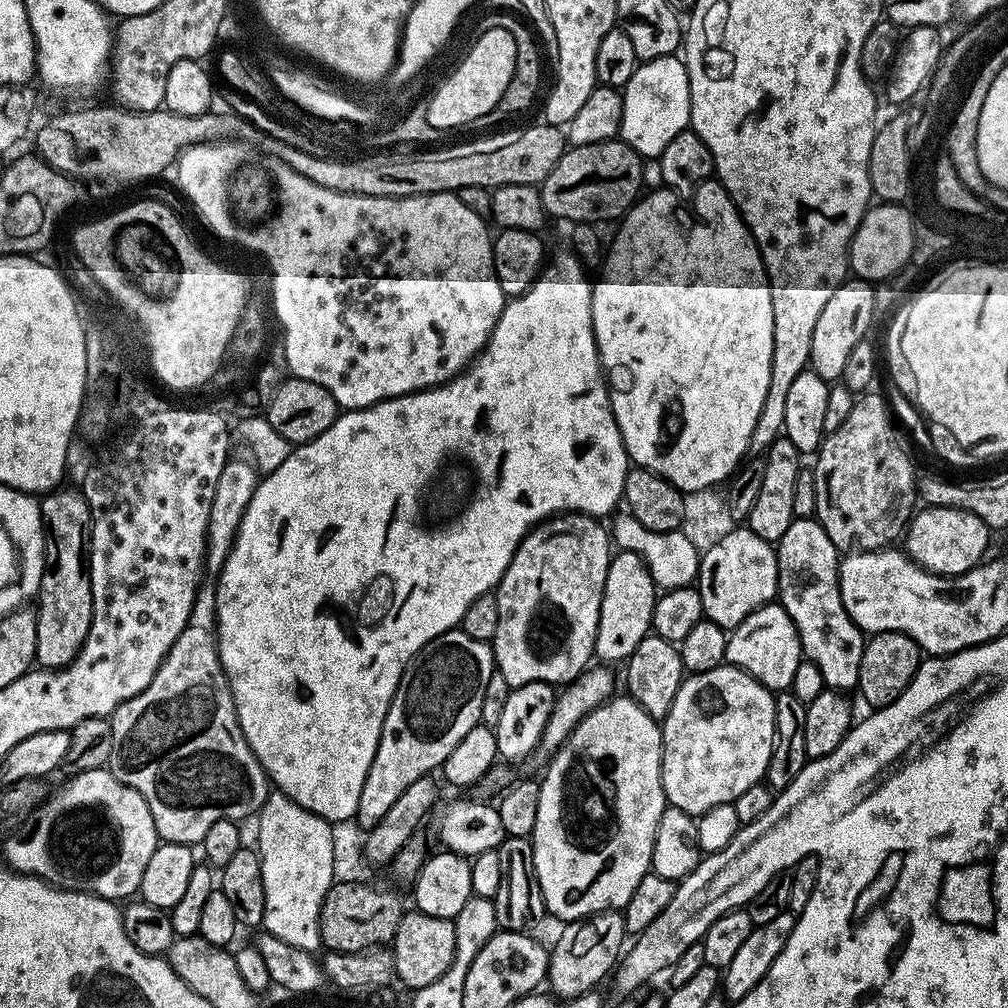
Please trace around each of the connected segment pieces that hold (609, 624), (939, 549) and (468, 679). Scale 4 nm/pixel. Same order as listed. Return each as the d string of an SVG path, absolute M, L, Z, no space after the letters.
M617 551L608 567L606 586L602 594L602 610L598 614L594 653L597 661L616 666L619 660L620 663L627 661L634 654L638 642L642 642L642 638L649 635L657 595L656 584L650 578L650 570L646 570L642 558L638 558L638 554L633 552Z
M924 506L912 516L902 544L904 542L903 547L910 559L918 567L925 568L927 572L933 572L939 576L962 576L985 559L984 551L988 548L988 535L990 535L988 525L982 522L982 518L978 518L974 514L963 512L957 508L929 508Z
M459 630L443 632L409 662L390 702L390 710L382 722L382 734L378 750L374 754L374 762L370 762L366 782L362 782L362 794L358 798L358 810L354 817L355 823L361 824L361 829L373 828L386 814L386 810L390 810L390 806L398 802L402 790L406 790L410 782L418 782L418 778L435 773L435 768L437 771L446 762L450 750L454 750L454 746L462 742L462 737L481 723L482 698L486 694L486 682L490 682L493 671L491 643L478 642L470 638L470 634Z

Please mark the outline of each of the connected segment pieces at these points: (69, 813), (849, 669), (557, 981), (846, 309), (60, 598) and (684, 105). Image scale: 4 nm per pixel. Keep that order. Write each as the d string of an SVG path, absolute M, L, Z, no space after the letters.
M107 767L78 772L69 777L56 793L52 792L35 809L34 815L27 821L28 829L21 836L12 834L3 841L3 859L17 872L38 876L56 888L71 888L74 892L95 892L97 896L113 902L135 897L140 891L146 862L150 862L150 854L154 854L158 843L150 806L146 806L138 790L116 779Z
M816 518L793 519L790 530L775 541L774 547L778 558L778 602L800 632L803 659L822 670L825 689L851 693L851 688L853 691L858 685L858 670L862 670L866 636L842 606L841 553Z
M616 910L597 912L595 916L585 916L582 920L565 923L561 928L564 929L561 930L556 945L551 945L550 948L546 984L553 988L551 991L557 997L571 998L593 991L597 987L596 983L616 968L626 948L624 917Z
M845 282L826 302L818 322L814 326L814 342L810 342L810 368L822 379L836 382L843 377L846 370L846 358L850 350L858 346L869 335L868 327L872 324L872 315L876 312L876 292L868 282Z
M79 487L52 489L40 500L44 527L44 573L36 614L36 664L41 669L64 668L82 650L92 625L92 587L88 555L92 549L90 506Z
M673 54L637 63L630 82L622 89L622 122L619 139L630 145L642 158L659 158L677 134L689 127L692 118L688 67Z

